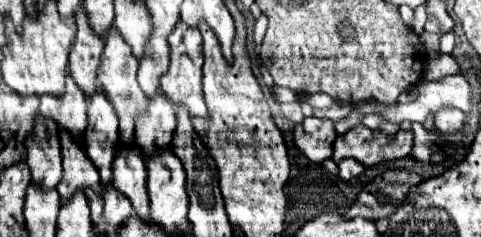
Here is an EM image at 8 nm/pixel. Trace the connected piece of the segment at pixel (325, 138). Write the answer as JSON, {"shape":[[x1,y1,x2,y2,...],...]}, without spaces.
{"shape":[[308,117,294,127,296,147,312,163,318,163,318,165,332,157,334,139,336,139,336,129,334,129,334,123,328,119]]}

